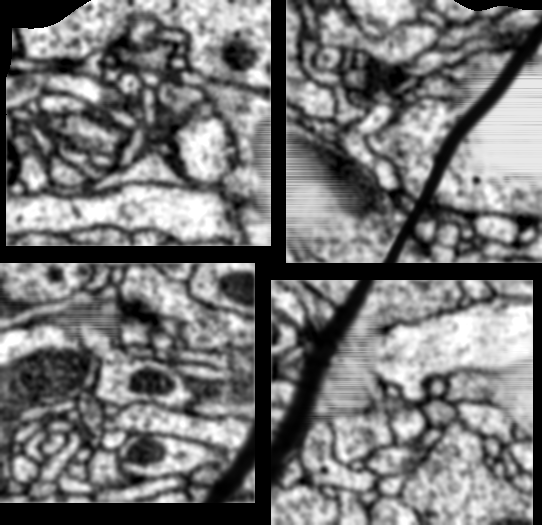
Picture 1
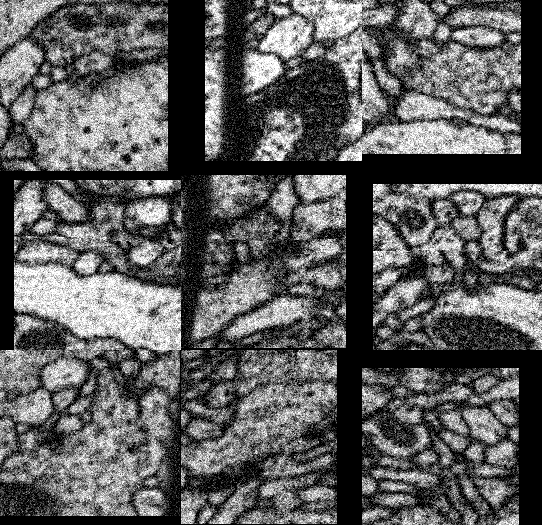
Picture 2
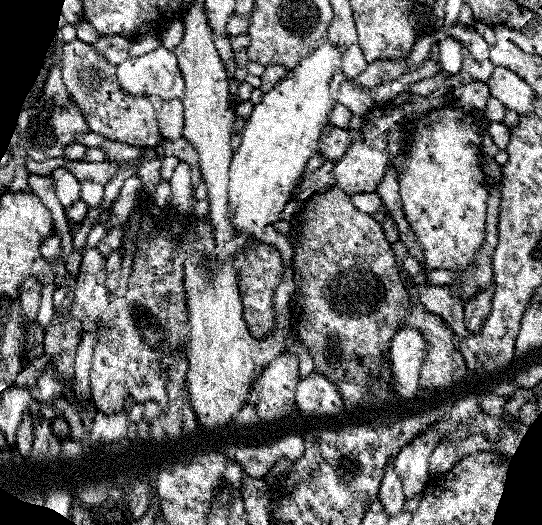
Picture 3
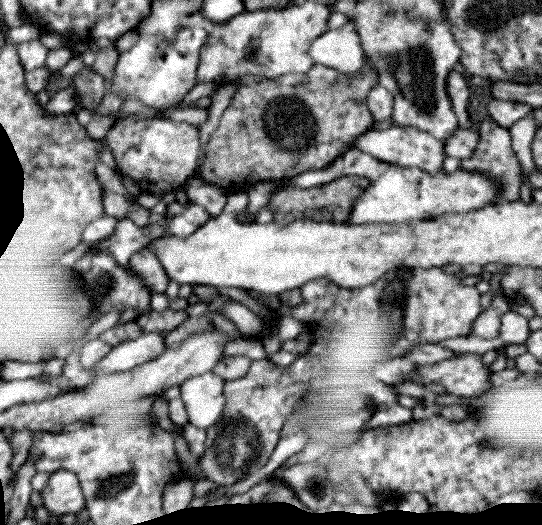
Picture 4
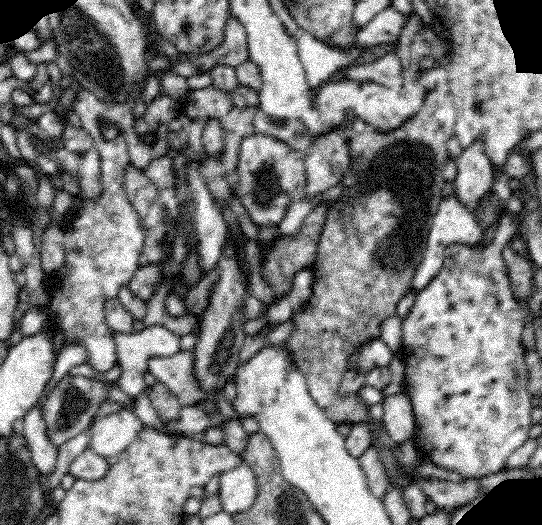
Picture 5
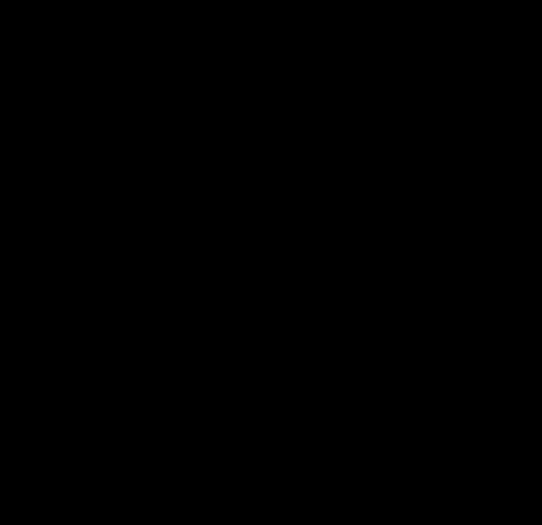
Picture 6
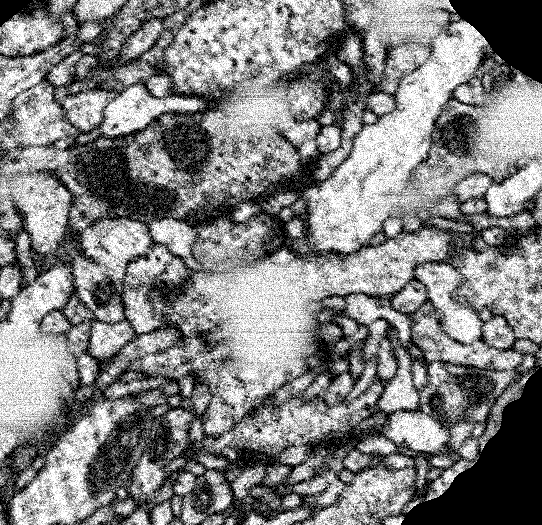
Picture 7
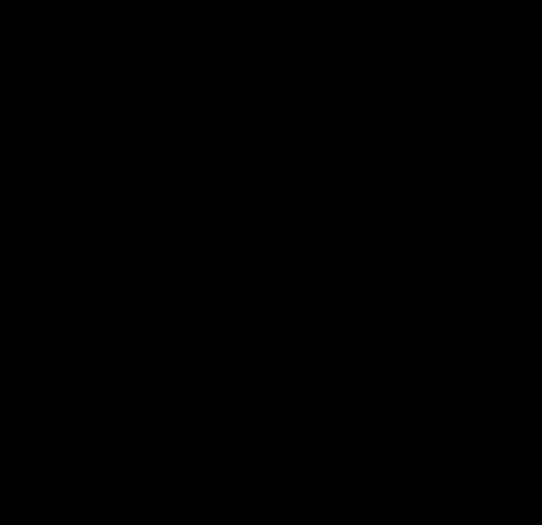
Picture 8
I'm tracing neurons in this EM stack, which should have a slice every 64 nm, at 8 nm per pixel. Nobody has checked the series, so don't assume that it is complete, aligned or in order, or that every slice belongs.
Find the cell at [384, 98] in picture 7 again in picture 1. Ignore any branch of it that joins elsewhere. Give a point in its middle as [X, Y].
[476, 289]

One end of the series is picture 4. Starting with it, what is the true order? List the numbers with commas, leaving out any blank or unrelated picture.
4, 3, 7, 2, 5, 1

